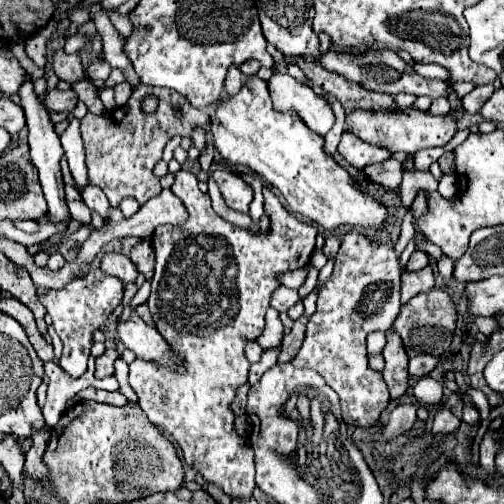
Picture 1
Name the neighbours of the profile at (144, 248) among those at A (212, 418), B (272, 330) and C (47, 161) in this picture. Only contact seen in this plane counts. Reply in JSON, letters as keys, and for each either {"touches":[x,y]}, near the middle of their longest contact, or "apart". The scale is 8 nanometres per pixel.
{"A":{"touches":[154,257]},"B":"apart","C":"apart"}

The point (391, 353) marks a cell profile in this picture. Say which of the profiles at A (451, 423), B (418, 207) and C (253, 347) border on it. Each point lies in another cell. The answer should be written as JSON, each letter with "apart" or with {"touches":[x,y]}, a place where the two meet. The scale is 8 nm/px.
{"A":"apart","B":"apart","C":"apart"}

